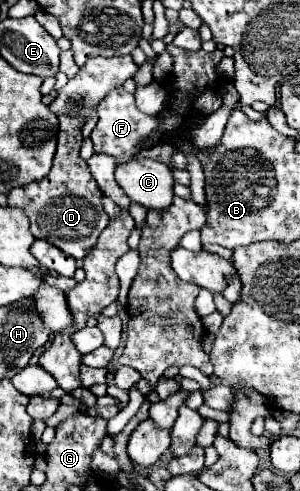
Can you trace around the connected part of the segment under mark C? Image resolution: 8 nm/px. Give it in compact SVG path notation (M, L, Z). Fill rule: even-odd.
M140 158L118 164L116 180L132 202L148 210L164 210L172 204L174 178L170 168L158 160Z

